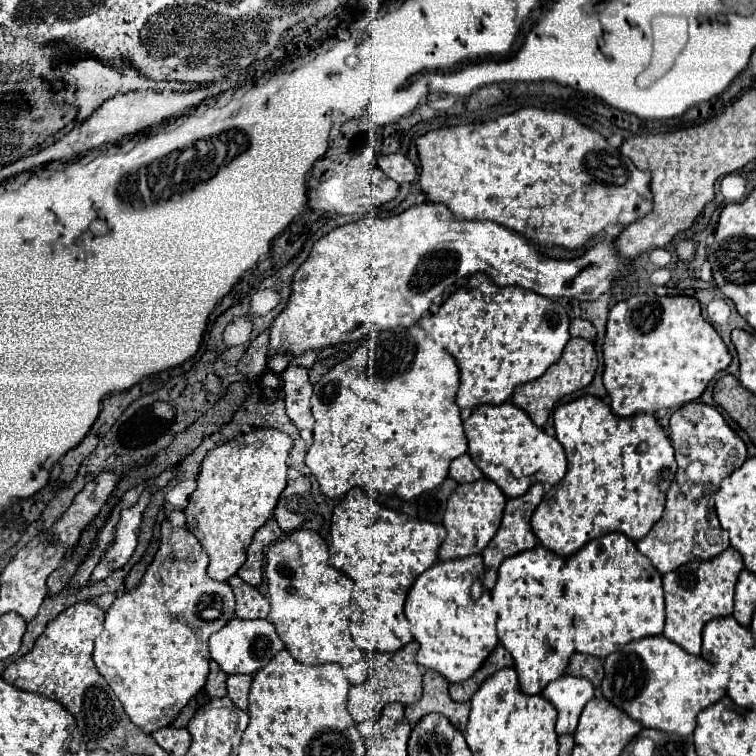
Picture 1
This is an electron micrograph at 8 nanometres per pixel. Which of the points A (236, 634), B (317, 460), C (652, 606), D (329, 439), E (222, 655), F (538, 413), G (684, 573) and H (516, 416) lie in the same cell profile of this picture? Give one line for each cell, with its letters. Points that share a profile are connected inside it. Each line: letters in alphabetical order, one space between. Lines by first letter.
A E
B D
C
F
G
H

